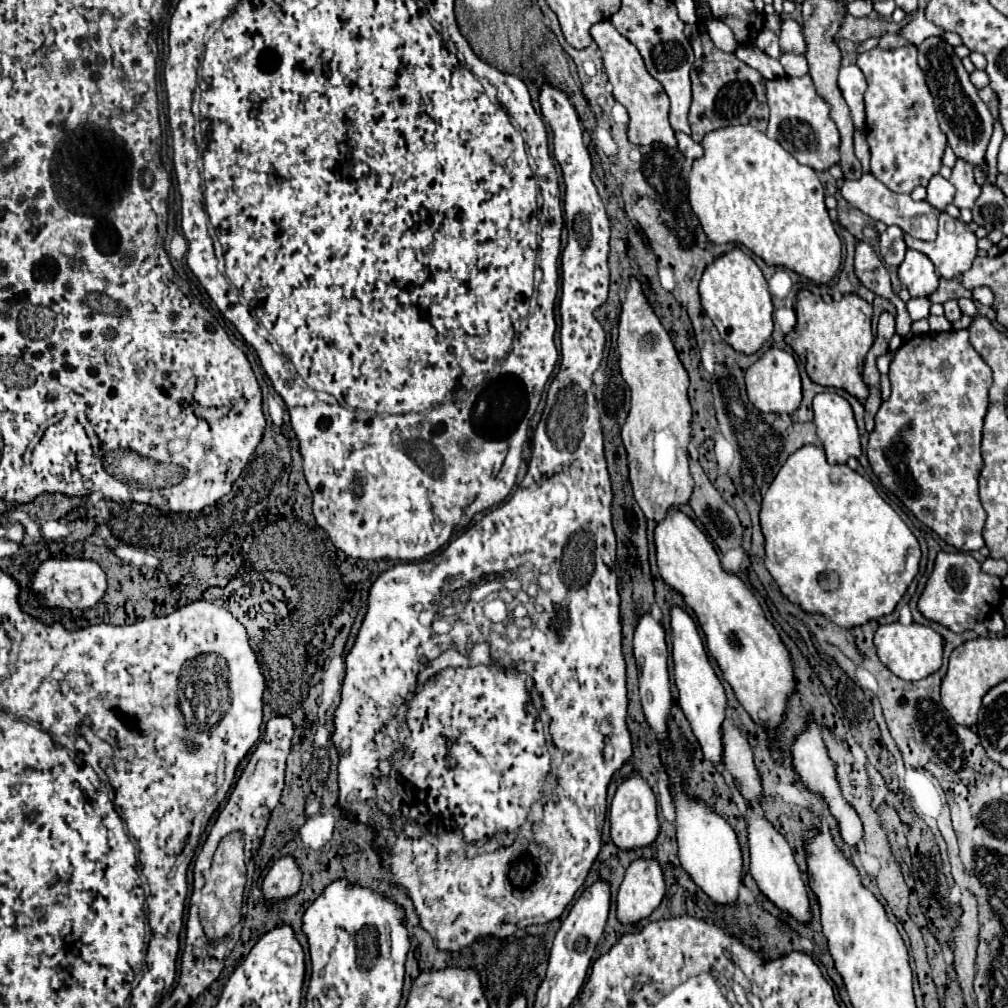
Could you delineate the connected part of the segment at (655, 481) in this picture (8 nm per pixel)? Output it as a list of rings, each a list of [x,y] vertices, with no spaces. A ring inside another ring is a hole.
[[[630,279],[626,287],[618,331],[620,373],[632,391],[632,407],[622,427],[622,441],[630,459],[630,483],[644,515],[660,523],[672,507],[686,505],[694,489],[688,467],[692,419],[688,373],[636,279]]]

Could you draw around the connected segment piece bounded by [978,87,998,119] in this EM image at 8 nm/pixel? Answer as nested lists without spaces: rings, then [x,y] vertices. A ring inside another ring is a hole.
[[[984,87],[984,89],[980,89],[978,93],[980,93],[980,99],[988,105],[988,109],[990,109],[990,113],[992,113],[992,117],[994,117],[994,119],[998,119],[998,95],[996,95],[990,87]]]

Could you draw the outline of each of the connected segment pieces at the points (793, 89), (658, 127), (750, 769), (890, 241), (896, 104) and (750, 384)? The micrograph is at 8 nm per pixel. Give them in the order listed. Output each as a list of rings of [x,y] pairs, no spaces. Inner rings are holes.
[[[810,75],[800,79],[794,77],[772,79],[766,83],[766,87],[768,87],[768,107],[770,107],[770,121],[766,135],[778,141],[790,155],[798,159],[798,163],[808,165],[814,171],[826,171],[830,165],[838,163],[840,135],[828,115],[828,103],[818,99],[820,95],[816,95]]]
[[[600,21],[592,29],[592,39],[596,41],[600,53],[602,53],[602,63],[604,71],[608,75],[608,81],[612,85],[612,95],[618,103],[622,103],[630,115],[628,123],[628,139],[634,145],[650,145],[650,143],[664,143],[668,147],[676,147],[676,137],[674,131],[668,123],[668,95],[664,95],[664,89],[652,75],[648,75],[644,61],[636,47],[624,39],[610,21]]]
[[[730,719],[724,721],[724,767],[736,779],[738,795],[744,801],[760,801],[762,787],[760,775],[754,767],[752,749],[746,737],[734,727]]]
[[[892,225],[886,229],[886,233],[880,235],[880,255],[888,265],[900,265],[904,261],[906,253],[906,243],[904,243],[904,233],[900,227]]]
[[[908,45],[893,50],[875,47],[856,59],[862,69],[868,89],[864,93],[866,105],[866,139],[870,145],[870,173],[896,193],[912,193],[918,185],[928,185],[940,171],[942,153],[946,149],[946,135],[938,127],[934,99],[918,65],[918,50]]]
[[[770,347],[756,363],[746,371],[746,389],[750,403],[764,413],[794,413],[802,401],[802,383],[796,359],[776,347]]]

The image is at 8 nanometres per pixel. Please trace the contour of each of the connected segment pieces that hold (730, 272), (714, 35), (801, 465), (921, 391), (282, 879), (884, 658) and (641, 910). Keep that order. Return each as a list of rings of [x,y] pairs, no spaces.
[[[740,247],[716,257],[702,273],[700,299],[706,315],[714,321],[720,337],[740,353],[756,353],[772,335],[772,299],[768,283],[750,255]]]
[[[712,19],[712,21],[706,21],[706,27],[708,27],[708,33],[710,33],[710,39],[714,41],[714,45],[726,53],[734,53],[738,43],[734,39],[734,33],[728,25],[724,25],[722,21],[718,19]]]
[[[804,445],[798,451],[794,451],[786,463],[780,467],[778,475],[774,477],[774,481],[770,483],[764,499],[762,499],[762,509],[760,509],[760,525],[762,525],[762,533],[766,539],[766,567],[770,571],[770,575],[774,577],[774,581],[778,583],[780,591],[796,605],[800,605],[804,611],[808,613],[822,613],[826,617],[830,617],[838,627],[850,629],[856,625],[864,625],[870,619],[878,619],[882,615],[888,615],[894,611],[896,603],[902,599],[902,595],[906,593],[908,585],[912,583],[914,575],[918,573],[918,563],[920,563],[920,545],[914,537],[914,533],[908,529],[908,525],[900,519],[900,515],[878,495],[878,491],[874,489],[874,485],[870,481],[866,481],[862,475],[858,475],[856,471],[852,471],[848,465],[840,463],[840,465],[830,465],[826,461],[824,449],[818,445]]]
[[[944,331],[944,333],[924,333],[924,335],[914,335],[910,339],[906,339],[902,343],[902,347],[896,351],[892,363],[890,363],[890,383],[892,383],[892,395],[886,403],[882,403],[882,407],[878,409],[874,421],[874,431],[870,433],[868,439],[868,461],[872,465],[872,471],[876,473],[876,477],[880,479],[880,483],[890,489],[914,515],[916,519],[920,519],[926,527],[934,529],[948,545],[954,545],[960,551],[978,551],[985,546],[982,539],[982,529],[984,529],[984,521],[986,521],[986,511],[980,505],[978,499],[978,477],[982,471],[982,455],[980,455],[980,439],[982,439],[982,423],[984,423],[984,415],[988,409],[988,389],[992,385],[992,369],[984,363],[984,359],[980,359],[980,355],[970,347],[968,343],[968,331]]]
[[[284,855],[280,857],[272,869],[268,871],[268,875],[264,877],[264,899],[268,905],[292,897],[300,891],[300,881],[302,881],[302,871],[296,863],[296,859],[292,855]]]
[[[888,623],[878,627],[878,631],[874,633],[874,647],[878,653],[878,659],[900,679],[906,681],[920,681],[928,675],[932,675],[934,671],[940,669],[942,665],[942,637],[926,625],[918,625],[912,623],[908,627],[904,627],[902,623]]]
[[[636,859],[626,869],[618,889],[618,919],[622,923],[638,923],[646,919],[664,897],[664,877],[656,859]]]

